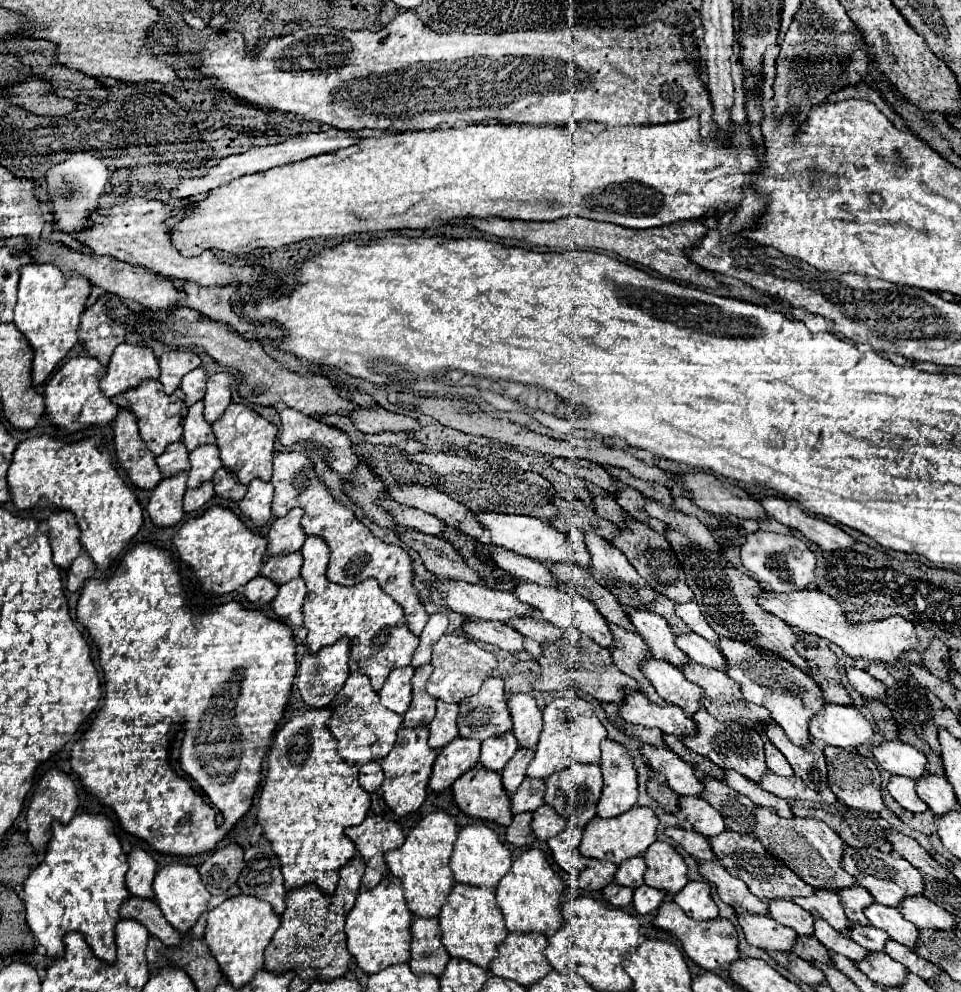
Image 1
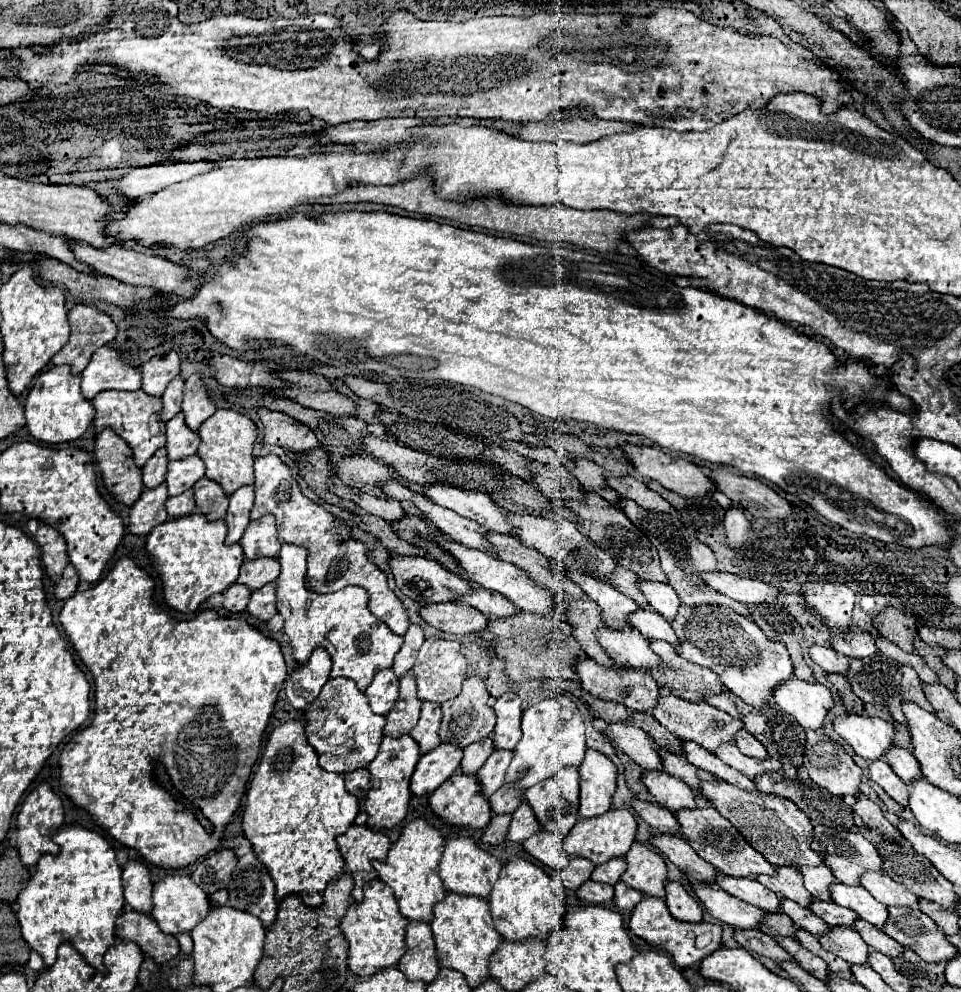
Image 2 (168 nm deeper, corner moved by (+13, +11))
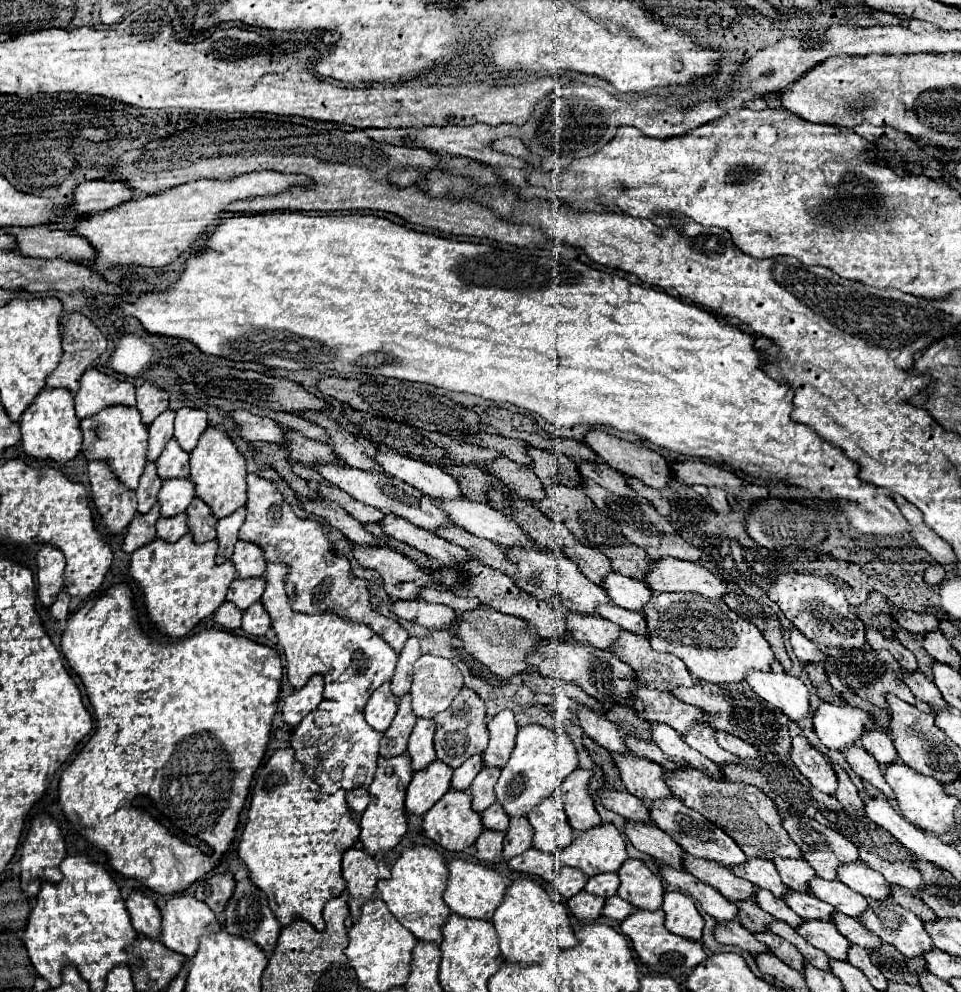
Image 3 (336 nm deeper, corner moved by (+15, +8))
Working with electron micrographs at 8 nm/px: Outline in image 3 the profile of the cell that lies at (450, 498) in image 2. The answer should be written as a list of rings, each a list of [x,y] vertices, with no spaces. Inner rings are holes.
[[[391,451],[379,453],[377,455],[377,463],[391,473],[397,479],[403,479],[405,483],[409,483],[411,487],[419,489],[421,493],[429,495],[435,501],[441,499],[463,499],[463,493],[457,485],[457,481],[443,473],[439,467],[429,465],[425,461],[419,459],[411,459],[405,455],[397,455]]]

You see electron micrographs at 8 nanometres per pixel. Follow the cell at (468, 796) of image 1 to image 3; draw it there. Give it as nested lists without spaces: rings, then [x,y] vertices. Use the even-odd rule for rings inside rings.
[[[449,789],[423,817],[423,833],[433,839],[437,845],[445,847],[447,851],[463,851],[477,841],[477,837],[485,831],[481,823],[481,815],[471,807],[471,793],[469,791],[455,791]]]

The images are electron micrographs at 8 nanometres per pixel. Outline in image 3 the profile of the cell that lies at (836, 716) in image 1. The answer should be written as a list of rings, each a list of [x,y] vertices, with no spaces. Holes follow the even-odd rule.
[[[783,669],[761,673],[753,671],[747,677],[749,687],[773,707],[783,711],[791,721],[805,719],[809,715],[809,689],[807,685],[785,673]]]

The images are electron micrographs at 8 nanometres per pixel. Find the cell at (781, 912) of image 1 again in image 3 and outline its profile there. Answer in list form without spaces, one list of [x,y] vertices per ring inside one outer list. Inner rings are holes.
[[[685,853],[683,857],[685,869],[695,875],[699,881],[703,881],[705,885],[715,887],[723,897],[727,897],[729,901],[737,903],[737,901],[755,901],[755,887],[753,883],[737,877],[731,873],[731,869],[717,865],[715,861],[709,859],[697,859]]]

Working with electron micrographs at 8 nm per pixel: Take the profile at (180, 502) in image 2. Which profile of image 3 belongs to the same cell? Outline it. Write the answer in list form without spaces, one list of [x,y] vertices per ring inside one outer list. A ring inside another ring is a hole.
[[[179,513],[177,517],[159,517],[157,521],[157,537],[165,541],[177,541],[189,531],[187,513]]]

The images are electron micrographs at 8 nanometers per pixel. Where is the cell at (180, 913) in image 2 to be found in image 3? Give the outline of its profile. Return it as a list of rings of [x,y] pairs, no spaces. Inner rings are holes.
[[[177,893],[165,903],[161,919],[161,943],[187,957],[197,951],[201,935],[221,927],[209,905],[185,893]]]

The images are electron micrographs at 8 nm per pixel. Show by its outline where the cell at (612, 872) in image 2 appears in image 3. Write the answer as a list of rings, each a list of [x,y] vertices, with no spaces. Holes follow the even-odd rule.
[[[613,871],[593,875],[593,877],[589,877],[589,881],[585,885],[585,891],[593,893],[593,895],[601,895],[601,897],[611,897],[617,893],[617,889],[619,889],[619,877]]]

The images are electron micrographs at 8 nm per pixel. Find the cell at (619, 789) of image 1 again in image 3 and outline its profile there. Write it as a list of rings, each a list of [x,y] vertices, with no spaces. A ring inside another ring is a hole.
[[[575,769],[559,787],[565,795],[565,811],[569,817],[569,825],[575,831],[585,831],[601,823],[601,817],[589,793],[589,783],[593,777],[595,773],[591,769]]]

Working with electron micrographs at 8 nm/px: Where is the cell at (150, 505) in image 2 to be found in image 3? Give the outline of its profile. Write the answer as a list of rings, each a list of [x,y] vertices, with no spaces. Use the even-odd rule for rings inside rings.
[[[155,503],[149,513],[135,515],[133,521],[131,521],[129,527],[127,527],[123,551],[133,553],[135,549],[139,549],[139,547],[143,547],[145,543],[153,541],[153,539],[157,537],[157,529],[155,529],[157,519],[159,519],[159,503]]]

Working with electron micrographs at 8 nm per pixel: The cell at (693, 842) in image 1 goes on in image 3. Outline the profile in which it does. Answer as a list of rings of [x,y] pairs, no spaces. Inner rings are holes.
[[[603,789],[599,793],[603,805],[609,811],[615,811],[623,815],[627,821],[637,821],[637,823],[653,823],[651,821],[651,811],[649,807],[635,795],[627,791],[615,791],[615,789]]]

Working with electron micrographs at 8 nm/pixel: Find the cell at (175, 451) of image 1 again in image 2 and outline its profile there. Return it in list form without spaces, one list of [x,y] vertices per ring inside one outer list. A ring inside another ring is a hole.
[[[159,448],[149,458],[149,462],[143,468],[143,486],[145,488],[155,488],[155,486],[163,484],[165,474],[167,474],[167,462],[169,460],[167,460],[167,450],[165,448]]]

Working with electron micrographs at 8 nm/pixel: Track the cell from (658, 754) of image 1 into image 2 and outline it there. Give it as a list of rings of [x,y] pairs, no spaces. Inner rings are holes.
[[[607,724],[605,728],[607,738],[615,744],[621,752],[625,752],[633,762],[637,762],[645,770],[661,770],[661,760],[657,750],[651,746],[655,744],[641,728],[631,724]]]

